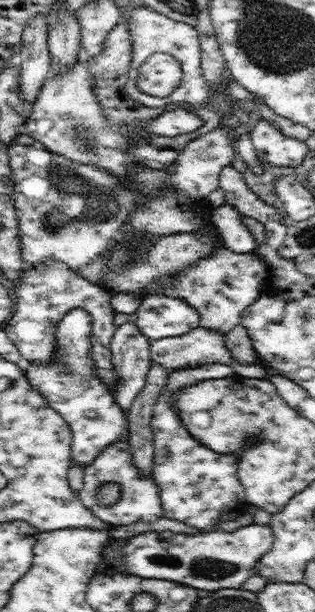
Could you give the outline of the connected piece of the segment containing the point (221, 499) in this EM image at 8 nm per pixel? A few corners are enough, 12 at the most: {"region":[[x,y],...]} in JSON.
{"region":[[233,367],[169,370],[153,409],[163,515],[210,530],[249,507],[237,454],[201,445],[175,391]]}

